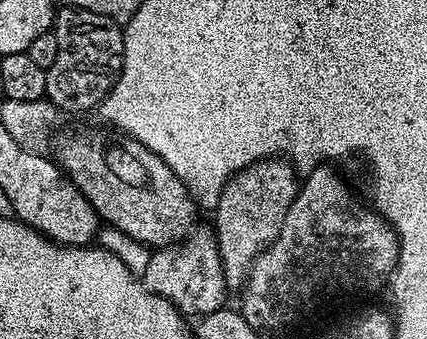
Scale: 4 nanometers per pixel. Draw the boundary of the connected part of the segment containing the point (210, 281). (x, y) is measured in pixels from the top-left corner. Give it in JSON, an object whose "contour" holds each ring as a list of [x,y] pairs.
{"contour":[[[193,230],[187,239],[171,247],[153,250],[142,276],[145,289],[173,303],[185,317],[203,317],[219,311],[225,306],[227,299],[224,298],[230,294],[215,234],[211,230],[200,230]]]}

